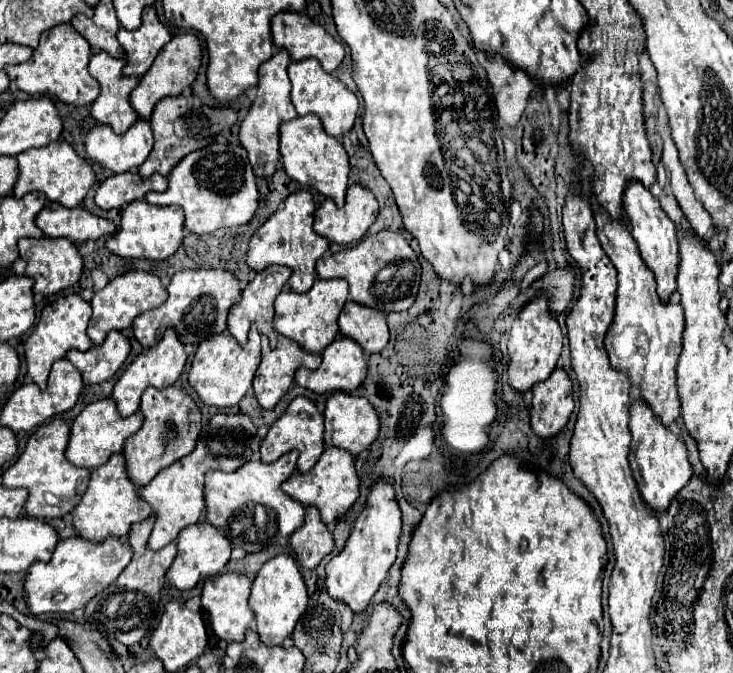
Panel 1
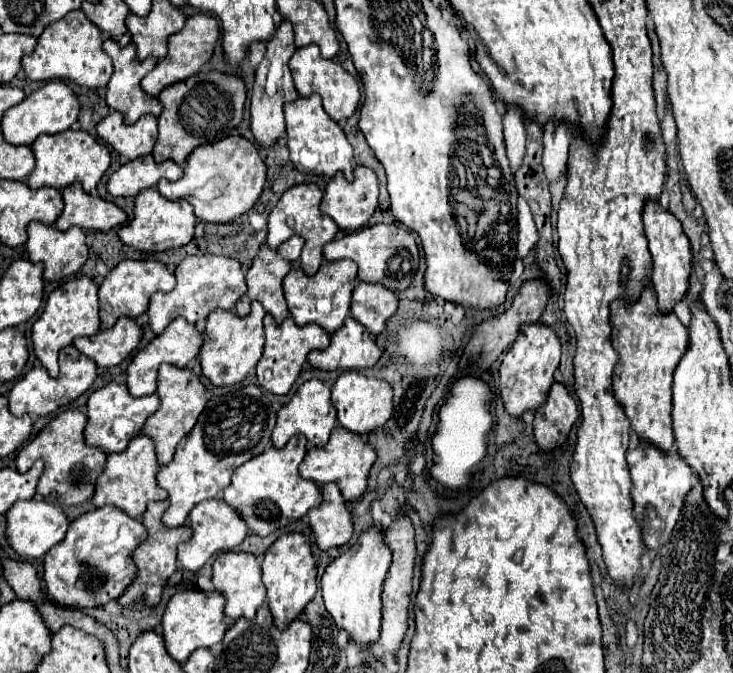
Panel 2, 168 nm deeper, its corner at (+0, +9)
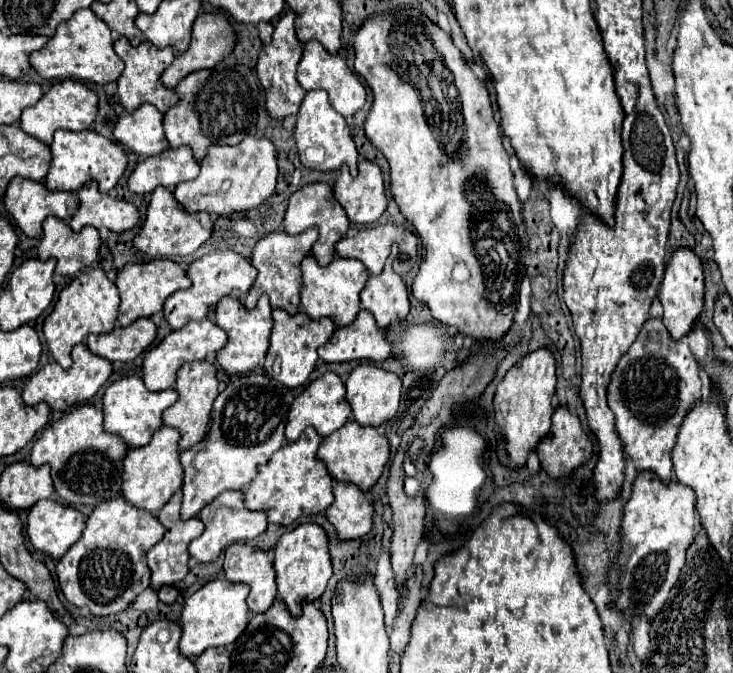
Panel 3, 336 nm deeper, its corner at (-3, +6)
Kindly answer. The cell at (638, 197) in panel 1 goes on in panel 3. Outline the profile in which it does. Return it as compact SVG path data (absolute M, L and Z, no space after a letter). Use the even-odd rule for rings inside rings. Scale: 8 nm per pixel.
M678 247L670 253L668 263L666 263L666 271L664 271L664 279L658 291L658 299L664 305L664 325L670 331L670 335L674 339L684 337L690 329L694 319L702 313L702 299L704 299L704 269L702 269L702 261L700 257L688 249L688 247Z

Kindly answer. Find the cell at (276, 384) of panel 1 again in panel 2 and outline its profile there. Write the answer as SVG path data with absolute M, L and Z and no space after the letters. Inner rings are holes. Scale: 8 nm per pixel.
M265 314L265 350L263 350L263 358L259 360L257 364L257 378L259 378L259 384L273 392L273 394L287 394L293 386L293 382L297 380L301 368L303 368L303 362L307 360L307 354L311 350L323 350L329 346L329 334L325 334L325 330L321 330L321 326L297 326L291 318L287 318L285 322L277 324L273 322L273 316L271 314ZM265 370L271 370L271 378L269 380L265 374Z

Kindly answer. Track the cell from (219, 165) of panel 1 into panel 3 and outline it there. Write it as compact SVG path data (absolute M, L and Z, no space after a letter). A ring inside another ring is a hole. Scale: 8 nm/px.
M246 137L238 145L212 145L200 161L200 175L190 183L178 183L174 197L188 213L206 211L212 217L232 215L258 209L274 193L276 177L278 165L272 141Z

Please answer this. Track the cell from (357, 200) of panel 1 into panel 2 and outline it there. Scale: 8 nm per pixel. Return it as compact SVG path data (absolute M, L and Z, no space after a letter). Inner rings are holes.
M357 166L353 174L355 174L353 182L347 182L343 174L335 174L333 180L327 184L325 196L321 202L321 212L331 216L341 230L363 228L369 222L369 218L373 216L373 212L377 208L377 200L379 200L379 182L377 182L377 176L373 174L373 170L369 170L365 166Z

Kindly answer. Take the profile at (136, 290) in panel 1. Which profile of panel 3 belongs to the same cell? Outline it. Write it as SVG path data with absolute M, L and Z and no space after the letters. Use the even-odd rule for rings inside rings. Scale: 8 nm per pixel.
M158 259L150 263L140 265L124 265L122 271L118 271L116 287L120 293L120 307L118 307L118 325L126 327L138 317L150 317L152 313L162 309L162 303L166 297L170 297L178 289L188 289L190 279L186 277L186 271L168 259Z

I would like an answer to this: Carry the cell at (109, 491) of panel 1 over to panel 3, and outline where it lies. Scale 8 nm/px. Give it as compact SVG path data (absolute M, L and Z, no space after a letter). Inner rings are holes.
M160 427L154 431L146 447L128 449L122 471L122 497L130 505L156 515L168 503L168 499L180 489L182 473L178 459L178 439L180 439L178 435L180 433L172 427Z

